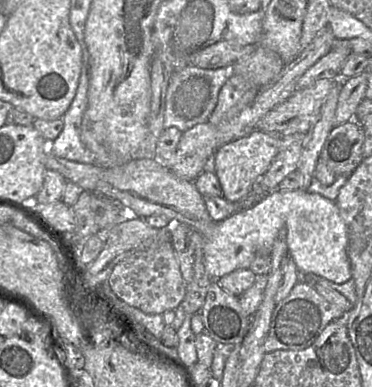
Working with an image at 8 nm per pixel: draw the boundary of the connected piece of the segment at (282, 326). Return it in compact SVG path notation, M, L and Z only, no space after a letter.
M299 281L289 295L274 308L264 342L264 352L268 354L279 350L304 350L316 340L327 324L343 315L345 312L340 307L328 302L306 281Z

